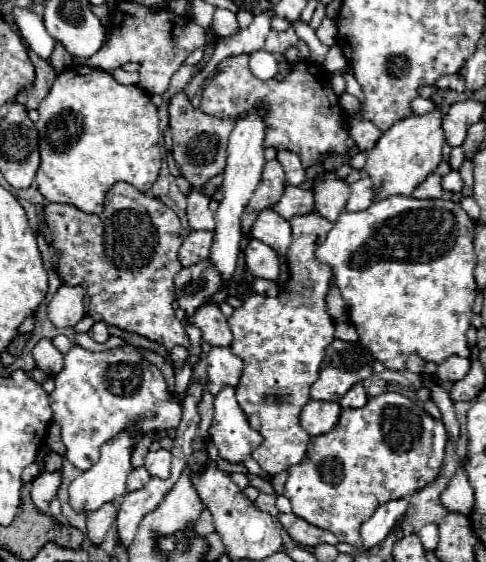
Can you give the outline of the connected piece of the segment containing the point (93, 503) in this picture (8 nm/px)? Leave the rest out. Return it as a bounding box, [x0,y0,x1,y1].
[68,424,140,512]

